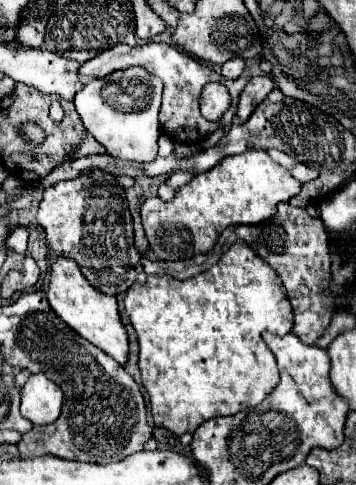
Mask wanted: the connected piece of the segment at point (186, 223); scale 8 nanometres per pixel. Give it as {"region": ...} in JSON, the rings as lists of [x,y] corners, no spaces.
{"region":[[[252,149],[248,153],[222,159],[214,169],[210,169],[206,173],[198,173],[188,185],[180,187],[176,197],[168,203],[158,197],[146,199],[142,203],[140,215],[142,215],[142,225],[146,231],[148,243],[150,243],[152,251],[158,255],[158,259],[178,261],[178,259],[192,259],[198,253],[208,253],[216,245],[220,233],[226,227],[258,225],[262,221],[272,219],[272,215],[276,215],[276,205],[288,203],[298,193],[300,193],[300,183],[284,167],[274,163],[266,151]]]}

